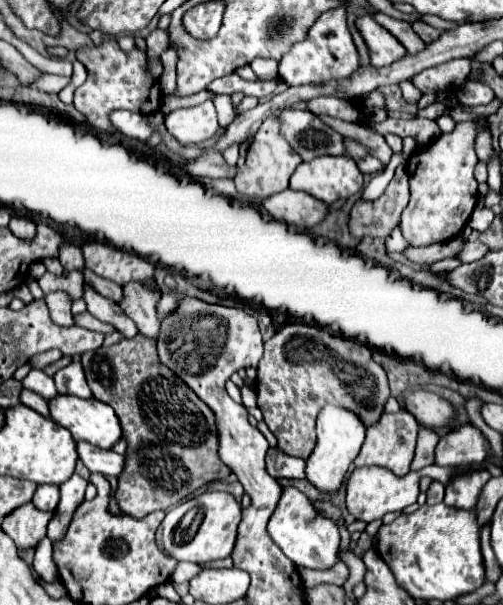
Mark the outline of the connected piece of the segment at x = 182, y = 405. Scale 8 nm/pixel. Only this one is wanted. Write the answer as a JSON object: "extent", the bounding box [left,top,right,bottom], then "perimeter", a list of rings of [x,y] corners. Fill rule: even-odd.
{"extent":[82,335,232,517],"perimeter":[[[142,335],[122,339],[112,347],[84,353],[82,367],[94,397],[118,413],[128,441],[126,467],[116,491],[118,505],[126,515],[146,517],[152,511],[166,511],[202,485],[232,473],[218,457],[212,411],[178,375],[160,363],[156,341]]]}

